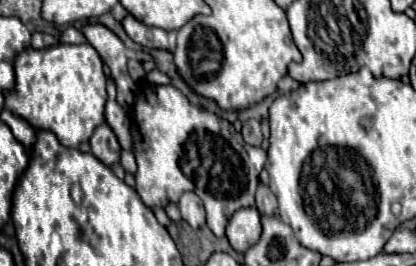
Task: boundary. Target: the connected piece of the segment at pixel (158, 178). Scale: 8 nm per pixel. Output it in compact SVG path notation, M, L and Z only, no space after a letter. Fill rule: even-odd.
M152 85L146 93L152 95L138 95L132 113L132 141L138 163L136 191L140 199L148 207L164 207L168 201L178 201L182 191L195 189L207 203L203 204L207 226L216 237L224 237L228 219L242 207L254 207L264 157L260 157L260 169L254 167L234 127L214 113L194 107L178 89ZM198 185L204 189L202 192L197 190Z

